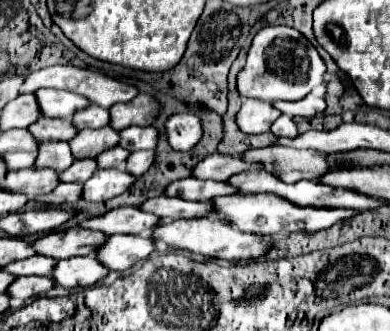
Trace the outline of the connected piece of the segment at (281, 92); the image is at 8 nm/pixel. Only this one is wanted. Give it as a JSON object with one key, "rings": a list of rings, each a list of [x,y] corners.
{"rings":[[[263,27],[249,49],[247,63],[237,75],[237,91],[241,97],[261,101],[297,101],[305,97],[313,87],[323,83],[325,63],[315,47],[291,27]]]}

